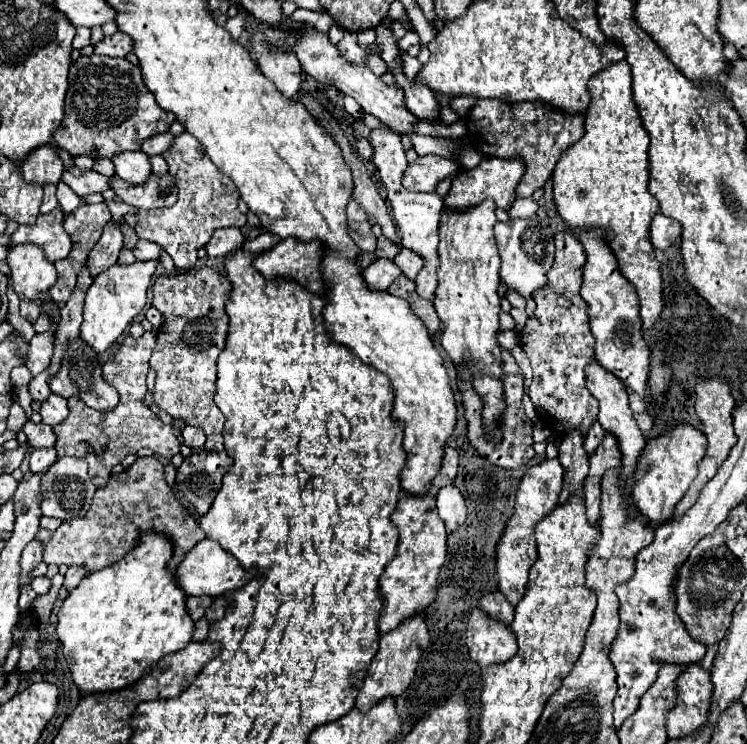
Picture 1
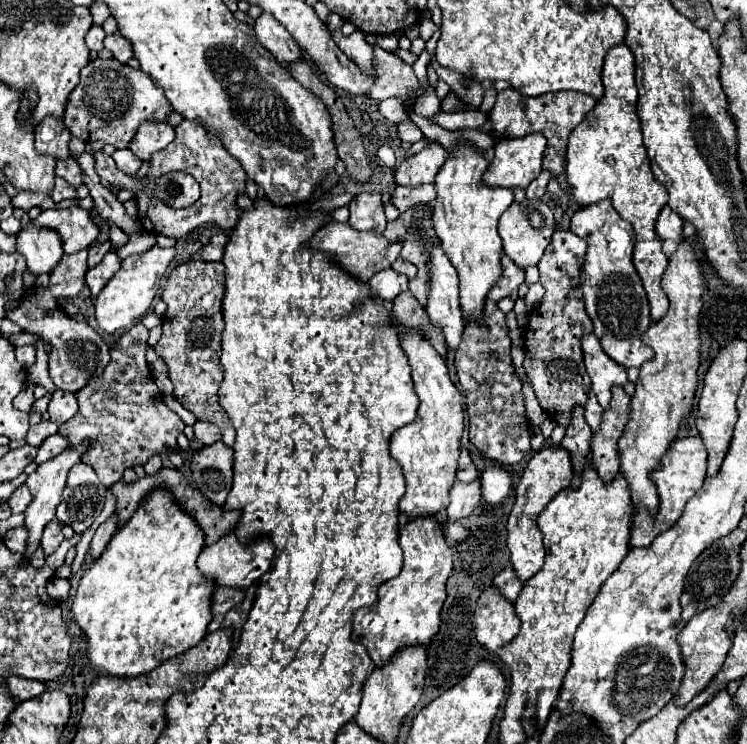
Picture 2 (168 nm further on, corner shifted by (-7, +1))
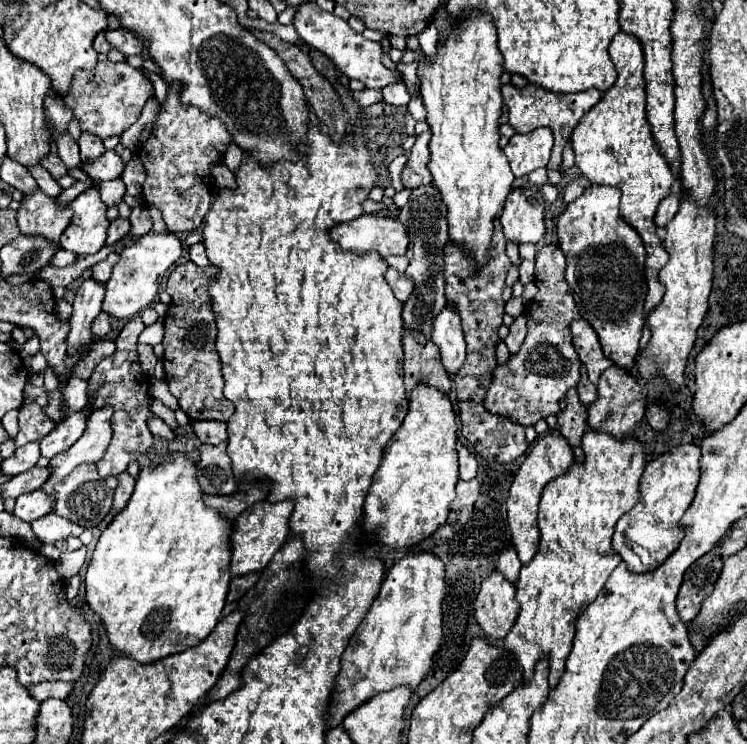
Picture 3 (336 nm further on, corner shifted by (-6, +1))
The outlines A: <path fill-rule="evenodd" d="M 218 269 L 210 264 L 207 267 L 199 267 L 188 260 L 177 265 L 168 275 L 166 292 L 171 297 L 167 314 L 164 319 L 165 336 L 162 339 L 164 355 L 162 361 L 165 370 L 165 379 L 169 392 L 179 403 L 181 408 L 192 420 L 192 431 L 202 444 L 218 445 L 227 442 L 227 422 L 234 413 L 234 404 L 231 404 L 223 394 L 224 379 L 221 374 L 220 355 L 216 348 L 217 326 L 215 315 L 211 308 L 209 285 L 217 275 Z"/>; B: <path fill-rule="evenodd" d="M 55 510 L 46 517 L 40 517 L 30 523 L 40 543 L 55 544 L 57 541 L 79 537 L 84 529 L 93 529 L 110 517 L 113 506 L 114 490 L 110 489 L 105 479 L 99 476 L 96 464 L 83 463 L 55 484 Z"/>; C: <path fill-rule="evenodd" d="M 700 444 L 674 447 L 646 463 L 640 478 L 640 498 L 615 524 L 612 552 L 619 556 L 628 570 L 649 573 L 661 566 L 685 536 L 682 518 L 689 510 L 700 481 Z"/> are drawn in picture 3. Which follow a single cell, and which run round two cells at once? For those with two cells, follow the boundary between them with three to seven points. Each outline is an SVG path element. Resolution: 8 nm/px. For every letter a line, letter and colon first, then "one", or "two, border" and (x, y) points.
A: two, border (192, 420), (211, 418), (226, 422)
B: two, border (54, 512), (80, 524), (84, 528)
C: one

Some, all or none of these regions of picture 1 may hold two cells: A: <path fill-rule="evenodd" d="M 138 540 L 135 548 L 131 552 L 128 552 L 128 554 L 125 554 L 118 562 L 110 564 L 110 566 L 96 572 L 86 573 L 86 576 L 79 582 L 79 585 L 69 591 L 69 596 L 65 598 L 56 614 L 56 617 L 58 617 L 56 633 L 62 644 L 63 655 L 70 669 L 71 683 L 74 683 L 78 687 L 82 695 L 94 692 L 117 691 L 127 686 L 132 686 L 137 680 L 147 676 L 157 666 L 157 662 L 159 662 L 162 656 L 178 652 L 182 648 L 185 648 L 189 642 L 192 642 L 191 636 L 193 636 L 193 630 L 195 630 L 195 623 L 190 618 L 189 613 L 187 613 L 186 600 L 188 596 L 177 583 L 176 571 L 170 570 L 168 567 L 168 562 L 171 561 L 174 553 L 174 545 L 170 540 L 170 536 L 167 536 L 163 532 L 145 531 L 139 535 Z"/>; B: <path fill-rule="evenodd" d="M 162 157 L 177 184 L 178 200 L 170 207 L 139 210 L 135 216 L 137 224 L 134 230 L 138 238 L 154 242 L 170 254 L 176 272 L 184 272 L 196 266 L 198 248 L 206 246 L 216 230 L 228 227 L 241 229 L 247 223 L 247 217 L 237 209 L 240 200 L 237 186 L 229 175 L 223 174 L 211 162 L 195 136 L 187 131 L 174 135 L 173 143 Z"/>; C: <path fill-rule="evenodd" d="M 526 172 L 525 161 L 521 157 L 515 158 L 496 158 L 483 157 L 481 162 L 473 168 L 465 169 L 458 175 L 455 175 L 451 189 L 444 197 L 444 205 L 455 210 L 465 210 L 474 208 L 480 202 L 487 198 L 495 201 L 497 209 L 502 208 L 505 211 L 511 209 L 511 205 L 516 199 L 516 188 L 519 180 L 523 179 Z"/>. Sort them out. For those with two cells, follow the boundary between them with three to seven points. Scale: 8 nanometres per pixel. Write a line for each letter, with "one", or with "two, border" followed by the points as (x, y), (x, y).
A: one
B: one
C: one

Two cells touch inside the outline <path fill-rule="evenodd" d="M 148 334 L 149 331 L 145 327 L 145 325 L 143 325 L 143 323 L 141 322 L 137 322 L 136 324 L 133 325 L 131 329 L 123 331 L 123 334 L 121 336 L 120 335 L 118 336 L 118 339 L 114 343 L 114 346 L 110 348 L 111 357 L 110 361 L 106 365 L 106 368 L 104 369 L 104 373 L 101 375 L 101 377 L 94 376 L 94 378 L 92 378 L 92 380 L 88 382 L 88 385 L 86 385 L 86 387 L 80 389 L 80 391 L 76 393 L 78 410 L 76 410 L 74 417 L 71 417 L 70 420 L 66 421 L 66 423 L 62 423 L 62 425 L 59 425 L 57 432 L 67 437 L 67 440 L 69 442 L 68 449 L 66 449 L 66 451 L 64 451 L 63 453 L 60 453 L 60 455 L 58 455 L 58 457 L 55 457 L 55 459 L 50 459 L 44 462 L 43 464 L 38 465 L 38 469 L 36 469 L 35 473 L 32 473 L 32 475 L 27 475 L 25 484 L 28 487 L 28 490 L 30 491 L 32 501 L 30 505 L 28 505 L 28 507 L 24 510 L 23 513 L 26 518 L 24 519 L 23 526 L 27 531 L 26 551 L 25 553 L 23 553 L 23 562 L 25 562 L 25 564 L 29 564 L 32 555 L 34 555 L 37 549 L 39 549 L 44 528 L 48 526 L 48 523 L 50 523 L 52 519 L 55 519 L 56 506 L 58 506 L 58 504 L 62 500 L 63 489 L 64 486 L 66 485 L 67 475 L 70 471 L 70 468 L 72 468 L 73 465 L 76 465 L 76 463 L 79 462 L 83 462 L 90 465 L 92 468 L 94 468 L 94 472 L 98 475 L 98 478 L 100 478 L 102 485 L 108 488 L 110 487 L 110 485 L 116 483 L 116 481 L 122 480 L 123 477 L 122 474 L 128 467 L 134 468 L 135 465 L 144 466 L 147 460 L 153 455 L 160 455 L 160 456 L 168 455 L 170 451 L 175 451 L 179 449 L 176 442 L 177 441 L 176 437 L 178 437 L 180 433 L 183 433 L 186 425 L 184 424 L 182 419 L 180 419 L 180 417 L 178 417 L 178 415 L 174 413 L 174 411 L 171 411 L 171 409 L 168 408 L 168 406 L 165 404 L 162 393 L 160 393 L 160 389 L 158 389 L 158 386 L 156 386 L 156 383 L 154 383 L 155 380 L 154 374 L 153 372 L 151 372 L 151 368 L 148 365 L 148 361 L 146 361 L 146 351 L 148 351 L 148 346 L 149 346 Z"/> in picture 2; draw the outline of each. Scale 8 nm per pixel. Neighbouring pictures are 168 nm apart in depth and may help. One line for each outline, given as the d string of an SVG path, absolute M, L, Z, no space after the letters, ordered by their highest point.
M137 322L133 325L133 327L129 330L123 331L123 334L118 336L117 341L114 343L114 346L110 348L110 361L107 363L106 368L104 369L104 373L101 375L101 377L92 378L90 382L88 382L88 385L84 387L83 389L80 389L76 393L77 398L77 405L78 410L76 410L76 413L74 417L71 417L70 420L66 421L66 423L62 423L62 425L59 425L58 433L63 434L63 436L67 437L67 440L69 442L69 446L79 446L83 444L87 444L87 449L84 451L83 454L81 454L81 462L86 463L90 465L92 468L94 468L94 472L98 475L98 478L100 478L100 481L102 482L102 485L104 487L108 488L110 485L116 483L116 481L122 480L123 473L125 469L128 467L134 468L135 465L143 465L147 462L147 460L153 456L153 455L168 455L170 451L178 450L177 445L177 439L178 435L180 433L183 433L186 425L174 413L174 411L171 411L171 409L168 408L168 406L165 404L165 401L163 399L162 393L160 393L160 389L158 389L158 386L156 386L156 383L154 383L154 374L151 372L151 368L148 365L148 361L146 361L146 351L148 351L148 335L149 331L143 325L141 322Z
M87 444L79 446L68 446L68 449L63 453L60 453L55 459L50 459L43 464L38 465L35 473L27 475L25 484L30 491L32 501L30 505L24 510L24 527L27 531L27 543L26 551L23 553L23 562L29 564L29 561L34 553L39 549L41 537L44 532L44 528L48 526L48 523L55 519L56 506L62 500L63 489L66 485L67 475L76 463L81 462L81 454L87 449Z

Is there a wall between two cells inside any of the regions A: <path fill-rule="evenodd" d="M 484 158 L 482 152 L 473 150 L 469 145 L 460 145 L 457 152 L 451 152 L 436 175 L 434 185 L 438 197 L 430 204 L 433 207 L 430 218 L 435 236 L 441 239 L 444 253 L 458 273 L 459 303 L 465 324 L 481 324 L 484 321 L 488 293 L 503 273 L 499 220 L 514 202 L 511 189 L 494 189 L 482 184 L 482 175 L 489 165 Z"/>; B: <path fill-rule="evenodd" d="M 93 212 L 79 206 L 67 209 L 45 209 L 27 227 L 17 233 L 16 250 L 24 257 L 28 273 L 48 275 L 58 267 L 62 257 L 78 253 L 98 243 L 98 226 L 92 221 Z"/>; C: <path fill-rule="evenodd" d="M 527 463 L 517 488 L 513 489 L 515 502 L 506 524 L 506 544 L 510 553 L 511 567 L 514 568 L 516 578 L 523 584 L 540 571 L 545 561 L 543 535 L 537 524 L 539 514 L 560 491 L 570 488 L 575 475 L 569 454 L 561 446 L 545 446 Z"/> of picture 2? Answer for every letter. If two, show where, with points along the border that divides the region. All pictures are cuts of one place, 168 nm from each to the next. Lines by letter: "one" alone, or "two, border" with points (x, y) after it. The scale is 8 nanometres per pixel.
A: one
B: two, border (30, 223), (41, 228), (53, 230), (59, 236), (62, 250), (65, 253)
C: one

